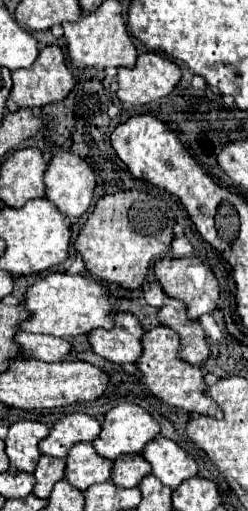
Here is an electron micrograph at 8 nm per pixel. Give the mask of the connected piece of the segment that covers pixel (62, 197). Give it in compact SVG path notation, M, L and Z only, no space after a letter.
M63 151L57 153L45 173L47 199L69 221L79 219L93 204L96 178L93 168L79 155Z

